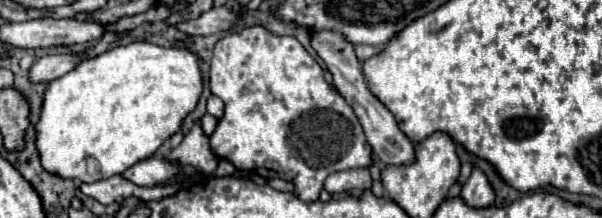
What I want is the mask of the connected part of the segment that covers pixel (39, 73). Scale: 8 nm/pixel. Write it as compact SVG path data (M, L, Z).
M55 54L55 56L37 58L33 62L33 66L29 68L29 80L47 84L47 82L67 74L69 70L73 70L73 66L77 66L77 62L79 62L79 58L69 56L69 54Z

